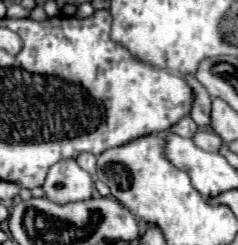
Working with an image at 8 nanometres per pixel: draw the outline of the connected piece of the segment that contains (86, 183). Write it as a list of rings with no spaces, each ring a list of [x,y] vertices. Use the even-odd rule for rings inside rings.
[[[60,160],[50,168],[42,190],[44,198],[54,204],[90,200],[94,196],[94,180],[76,164],[76,160]]]

